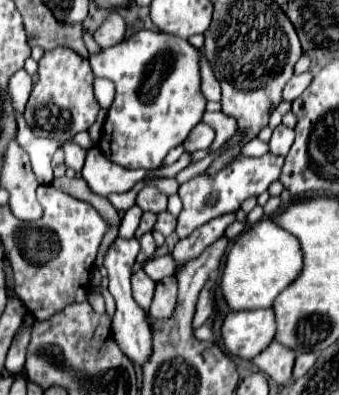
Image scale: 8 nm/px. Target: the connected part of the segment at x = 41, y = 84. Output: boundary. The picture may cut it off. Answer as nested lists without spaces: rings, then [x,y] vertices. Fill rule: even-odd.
[[[68,47],[44,51],[42,59],[38,61],[38,81],[34,83],[24,111],[24,119],[34,135],[68,141],[76,133],[86,131],[96,121],[96,115],[100,111],[100,105],[92,91],[92,81],[94,75],[90,73],[88,59],[80,57]]]

